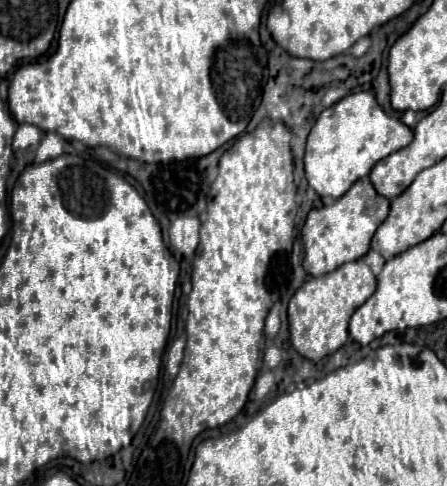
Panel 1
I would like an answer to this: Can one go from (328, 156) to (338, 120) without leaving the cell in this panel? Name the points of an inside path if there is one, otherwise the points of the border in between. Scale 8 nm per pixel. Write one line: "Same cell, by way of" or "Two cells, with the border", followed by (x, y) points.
Same cell, by way of (329, 158), (342, 150)

